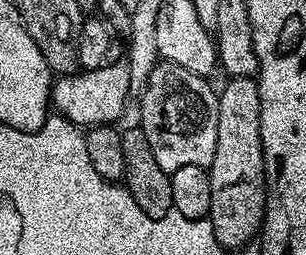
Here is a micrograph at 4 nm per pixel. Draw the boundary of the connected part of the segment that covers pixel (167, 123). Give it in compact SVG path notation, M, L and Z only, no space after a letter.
M160 61L148 77L147 87L141 94L143 104L139 107L139 119L149 139L150 148L157 157L161 169L168 173L181 169L181 165L197 165L210 168L213 153L217 149L217 105L219 97L216 88L211 88L206 78L197 73L189 73L189 69L181 69L181 65L173 65Z

